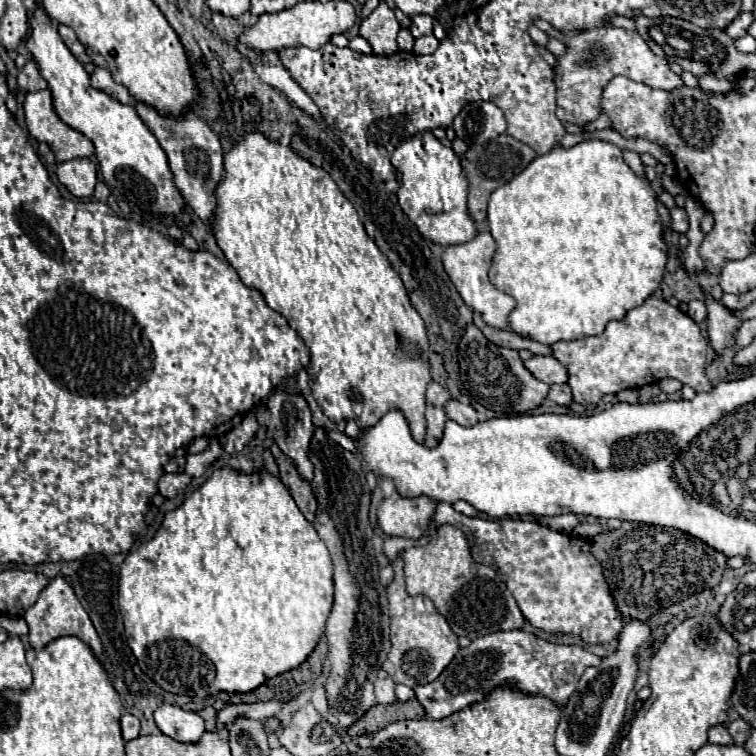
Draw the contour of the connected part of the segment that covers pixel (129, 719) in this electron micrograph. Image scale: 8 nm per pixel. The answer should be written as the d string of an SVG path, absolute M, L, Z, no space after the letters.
M124 713L122 719L120 719L120 723L122 723L122 739L124 739L124 741L130 741L130 739L136 739L136 737L138 737L140 721L138 721L134 715Z

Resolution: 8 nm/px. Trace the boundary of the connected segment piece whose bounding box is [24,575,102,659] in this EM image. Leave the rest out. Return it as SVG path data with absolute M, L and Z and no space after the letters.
M60 575L54 577L54 579L48 583L48 587L40 593L36 605L26 611L24 619L26 619L28 629L30 629L28 637L30 637L32 649L38 651L38 649L42 649L44 645L48 645L50 641L54 641L54 639L58 639L58 637L62 637L62 635L74 635L74 637L82 639L84 643L88 643L90 649L94 651L94 655L96 655L98 659L102 659L102 643L100 643L100 637L98 637L96 629L92 627L92 621L90 621L88 613L84 611L84 607L80 605L78 597L74 595L74 589L72 589Z

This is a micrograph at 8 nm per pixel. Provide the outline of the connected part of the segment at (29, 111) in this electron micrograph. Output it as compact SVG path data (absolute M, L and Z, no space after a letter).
M48 89L28 93L24 101L24 113L30 135L38 141L46 141L58 163L76 157L90 157L94 153L92 141L80 131L62 123L62 119L56 115Z

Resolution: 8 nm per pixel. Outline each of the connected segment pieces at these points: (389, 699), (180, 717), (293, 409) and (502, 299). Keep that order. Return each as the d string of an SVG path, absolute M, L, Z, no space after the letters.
M380 669L378 671L378 679L374 683L374 689L376 689L376 701L378 703L394 703L396 701L396 695L394 695L394 681L390 679L390 675Z
M160 705L154 713L158 729L180 743L198 743L206 733L204 719L198 713L174 705Z
M284 389L274 391L274 395L270 395L268 399L268 411L270 411L270 423L276 429L274 433L274 441L278 443L278 447L282 449L282 453L292 459L292 463L298 469L298 475L304 481L312 481L314 477L314 465L310 463L308 451L310 451L310 439L314 435L314 425L312 425L312 417L310 417L310 409L308 403L304 401L302 395L290 395Z
M480 231L468 243L446 247L446 251L442 253L442 263L444 263L444 269L446 269L448 277L450 277L450 281L454 283L454 287L460 293L460 297L464 299L464 303L468 307L472 307L474 311L478 311L482 315L482 319L486 321L486 325L490 325L494 329L506 329L506 331L510 331L510 327L508 327L508 315L516 309L516 301L508 293L498 291L490 283L490 279L488 279L488 269L490 269L494 251L496 251L496 243L494 243L492 235L488 231Z

